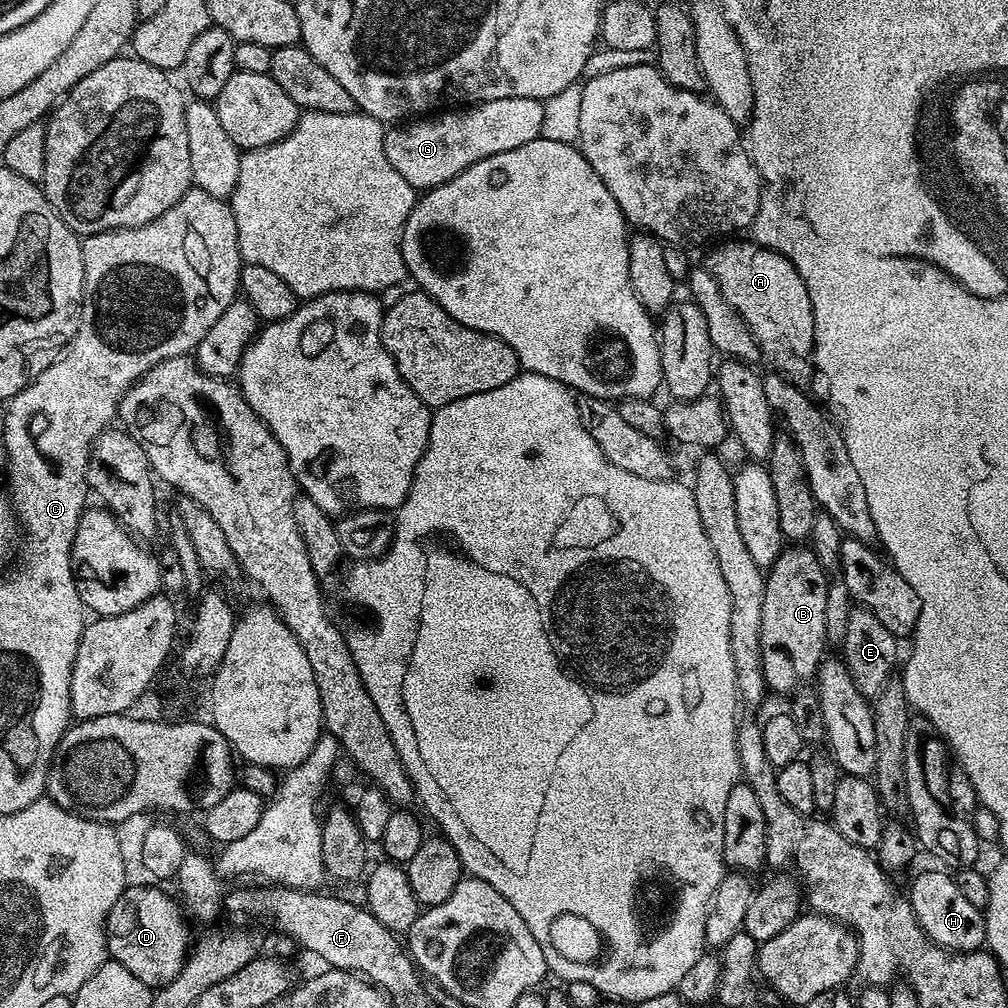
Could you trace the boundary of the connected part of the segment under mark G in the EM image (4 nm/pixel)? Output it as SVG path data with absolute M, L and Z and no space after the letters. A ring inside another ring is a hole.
M498 98L473 103L471 106L460 106L453 116L444 116L441 120L432 118L416 118L411 122L400 122L389 127L384 133L384 153L390 158L390 166L410 182L417 190L436 188L440 184L450 182L462 170L474 166L474 162L482 162L482 158L490 158L494 154L502 154L506 150L514 150L518 146L526 146L526 142L541 139L543 103L534 98Z

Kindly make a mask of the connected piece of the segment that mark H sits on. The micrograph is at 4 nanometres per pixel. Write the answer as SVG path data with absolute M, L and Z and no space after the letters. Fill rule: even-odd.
M928 870L920 873L912 882L908 897L916 920L928 937L941 948L956 952L981 949L985 943L985 920L983 911L971 905L957 886L953 875L947 871Z

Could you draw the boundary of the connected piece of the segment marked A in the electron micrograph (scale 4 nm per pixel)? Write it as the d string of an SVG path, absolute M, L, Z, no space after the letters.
M726 240L719 243L716 250L712 251L704 261L708 273L718 282L719 290L726 302L746 322L754 338L760 345L761 357L773 364L771 366L794 387L807 389L807 384L814 377L812 353L817 347L814 336L814 318L810 310L810 296L806 291L806 284L801 275L794 269L793 264L784 256L768 248L764 248L753 241L734 242Z

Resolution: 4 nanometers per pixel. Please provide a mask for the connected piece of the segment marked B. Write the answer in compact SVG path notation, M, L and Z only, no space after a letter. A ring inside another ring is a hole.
M788 546L767 569L764 585L766 594L762 602L762 630L760 631L760 657L764 671L764 687L769 693L792 694L805 687L815 677L826 652L826 590L830 576L818 562L815 552L808 546Z

